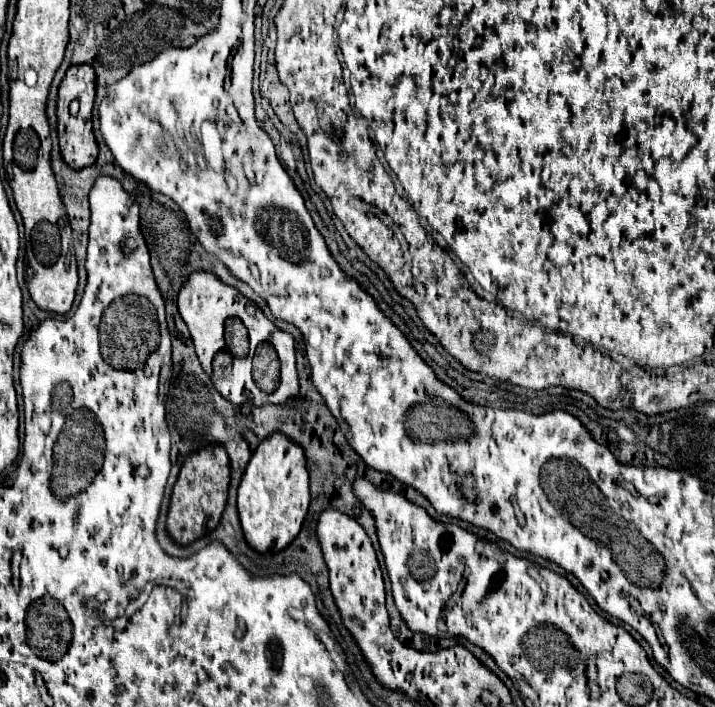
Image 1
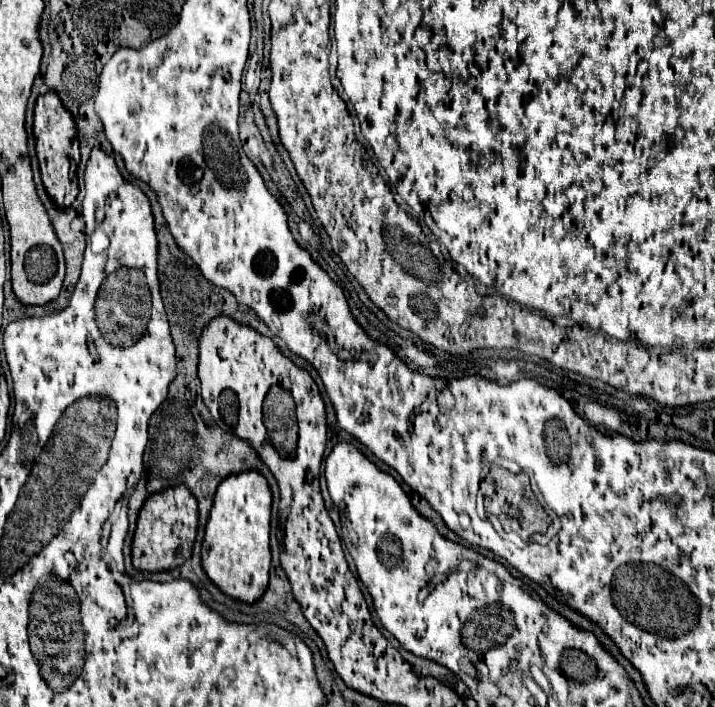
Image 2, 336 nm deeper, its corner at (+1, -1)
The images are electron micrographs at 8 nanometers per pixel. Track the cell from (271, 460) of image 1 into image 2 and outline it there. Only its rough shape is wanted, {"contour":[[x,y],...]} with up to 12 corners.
{"contour":[[259,471],[219,487],[203,569],[253,603],[271,567],[273,493]]}

